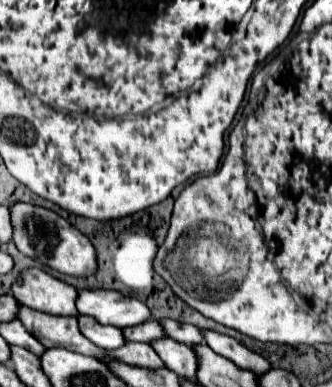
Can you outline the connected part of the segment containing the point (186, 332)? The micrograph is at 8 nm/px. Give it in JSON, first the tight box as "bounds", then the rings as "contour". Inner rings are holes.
{"bounds":[158,318,204,344],"contour":[[[162,318],[158,320],[164,328],[164,334],[176,342],[184,342],[184,344],[200,344],[204,342],[202,336],[200,336],[200,328],[196,326],[190,326],[190,324],[180,324],[176,320],[168,320],[168,318]]]}

